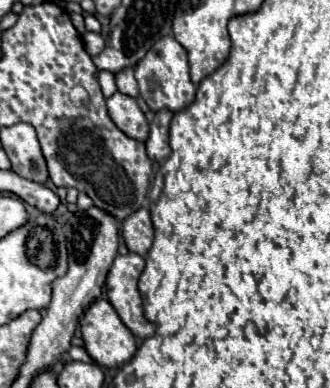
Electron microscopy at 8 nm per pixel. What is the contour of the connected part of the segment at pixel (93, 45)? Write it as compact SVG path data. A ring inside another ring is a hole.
M84 33L82 39L84 39L84 47L90 55L98 55L104 49L104 39L98 33Z

